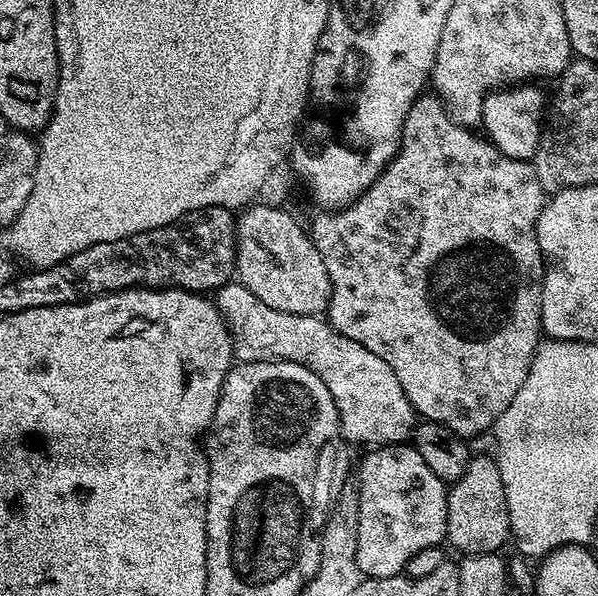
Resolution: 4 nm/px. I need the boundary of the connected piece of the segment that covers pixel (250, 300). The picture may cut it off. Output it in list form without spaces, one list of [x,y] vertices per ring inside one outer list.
[[[238,281],[229,282],[214,292],[213,302],[227,323],[231,353],[238,362],[260,363],[263,359],[294,361],[321,377],[325,389],[329,389],[329,397],[333,397],[333,405],[339,414],[339,429],[346,442],[348,439],[351,443],[371,443],[367,445],[399,445],[412,438],[417,416],[409,397],[405,397],[401,389],[401,383],[393,377],[393,369],[389,369],[377,353],[369,353],[365,345],[357,345],[357,341],[334,331],[326,318],[269,309],[265,301],[257,301],[257,297],[253,297],[253,293]]]

